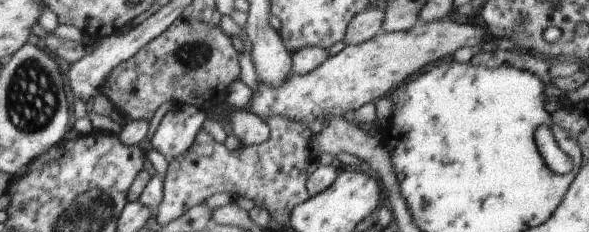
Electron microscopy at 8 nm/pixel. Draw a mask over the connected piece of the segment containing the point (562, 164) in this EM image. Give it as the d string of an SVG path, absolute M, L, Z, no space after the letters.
M549 126L538 127L534 137L538 152L550 170L563 175L570 173L573 167L572 159L560 149Z

